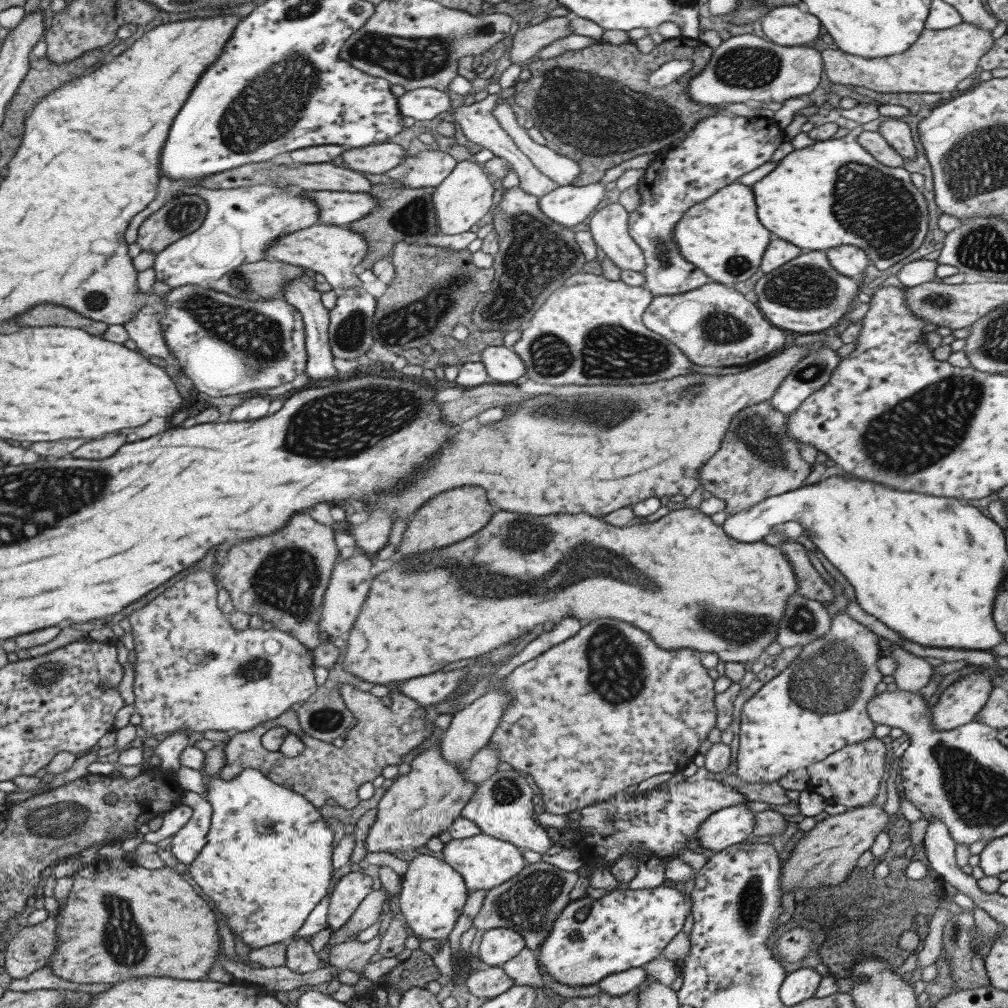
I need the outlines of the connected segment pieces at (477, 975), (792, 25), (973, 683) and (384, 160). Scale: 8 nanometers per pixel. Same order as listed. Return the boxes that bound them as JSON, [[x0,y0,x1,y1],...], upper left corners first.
[[463,967,514,998],[760,5,821,46],[930,673,993,730],[340,141,403,174]]

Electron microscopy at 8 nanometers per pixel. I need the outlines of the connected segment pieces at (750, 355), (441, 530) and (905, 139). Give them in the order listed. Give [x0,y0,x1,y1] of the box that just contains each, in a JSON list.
[[642,281,785,366],[395,486,497,558],[876,118,915,160]]

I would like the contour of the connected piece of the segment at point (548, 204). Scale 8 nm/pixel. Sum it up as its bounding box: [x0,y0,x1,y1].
[537,182,604,228]

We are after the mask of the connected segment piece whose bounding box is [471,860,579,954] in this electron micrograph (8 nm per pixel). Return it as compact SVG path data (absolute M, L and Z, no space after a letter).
M540 860L526 863L514 877L487 891L478 914L473 918L471 930L505 928L514 931L523 938L524 947L537 954L543 939L551 931L553 920L570 902L569 892L577 885L577 875L577 872L566 872Z

